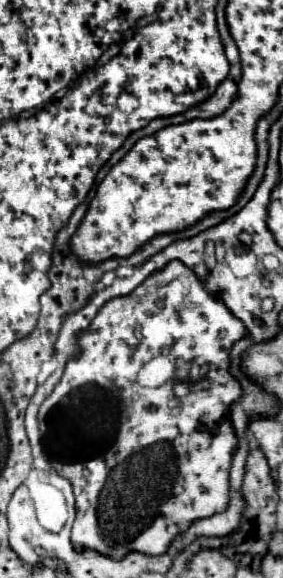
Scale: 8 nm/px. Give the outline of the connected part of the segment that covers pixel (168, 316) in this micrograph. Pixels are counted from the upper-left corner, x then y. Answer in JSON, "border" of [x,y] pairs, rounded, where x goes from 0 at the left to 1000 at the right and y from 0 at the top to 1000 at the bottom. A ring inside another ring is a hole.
{"border":[[[611,450],[583,464],[541,471],[456,512],[420,512],[371,522],[322,564],[272,578],[286,612],[279,619],[237,626],[216,661],[194,668],[180,685],[159,689],[131,716],[145,772],[201,820],[237,827],[258,841],[272,896],[251,917],[251,941],[265,952],[336,952],[399,969],[428,969],[456,955],[562,962],[583,958],[618,927],[654,920],[689,900],[802,882],[823,765],[837,775],[809,702],[859,682],[852,664],[809,644],[809,609],[816,599],[866,581],[866,561],[830,550],[788,519],[746,509],[689,471],[633,450]],[[477,578],[484,592],[470,606],[463,595]],[[463,609],[491,616],[470,626]],[[562,612],[597,616],[604,623],[633,616],[668,619],[668,626],[682,626],[675,640],[689,640],[696,651],[739,644],[760,668],[739,675],[675,678],[647,689],[611,682],[604,664],[562,671],[491,671],[484,644],[498,630],[484,626],[527,626]],[[724,630],[760,640],[717,644],[710,637]]]}

